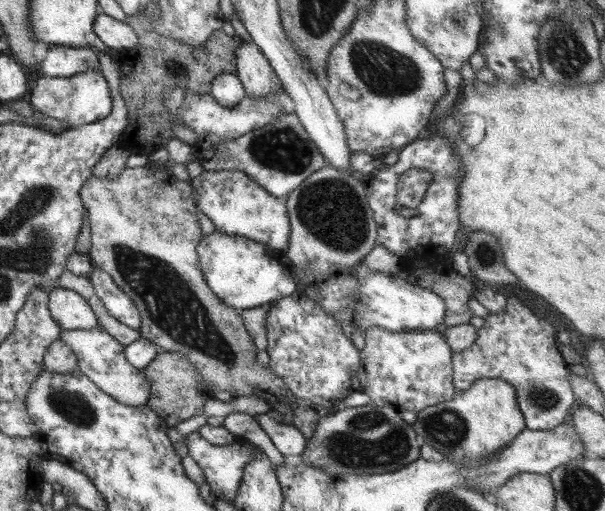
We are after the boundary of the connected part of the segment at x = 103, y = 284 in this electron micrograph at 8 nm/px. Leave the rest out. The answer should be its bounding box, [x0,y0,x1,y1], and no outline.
[87,267,142,330]

